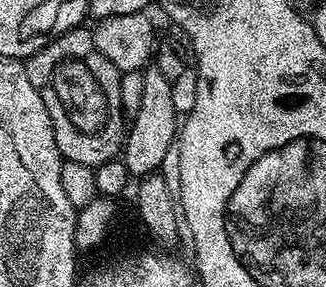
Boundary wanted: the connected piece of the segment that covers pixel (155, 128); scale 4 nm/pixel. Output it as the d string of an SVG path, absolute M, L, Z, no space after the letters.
M154 65L144 71L142 101L138 105L138 113L131 116L122 148L122 158L129 176L143 177L157 174L166 152L170 150L170 145L177 142L178 114L174 109L172 84L173 80L162 77L162 73Z

